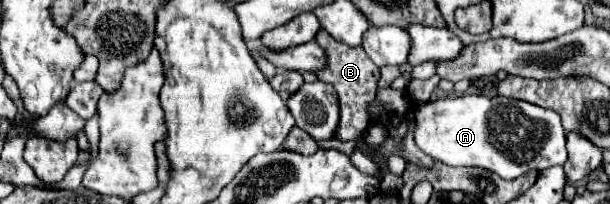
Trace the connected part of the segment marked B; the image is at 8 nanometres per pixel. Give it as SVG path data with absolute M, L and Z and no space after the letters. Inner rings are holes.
M323 29L317 33L315 41L321 43L321 47L327 53L327 67L317 77L323 83L331 83L339 95L341 123L339 123L335 139L339 139L339 141L361 139L365 135L365 129L369 127L369 105L376 98L380 78L379 68L368 57L364 49L349 47L349 45L338 42L329 33L325 33Z

